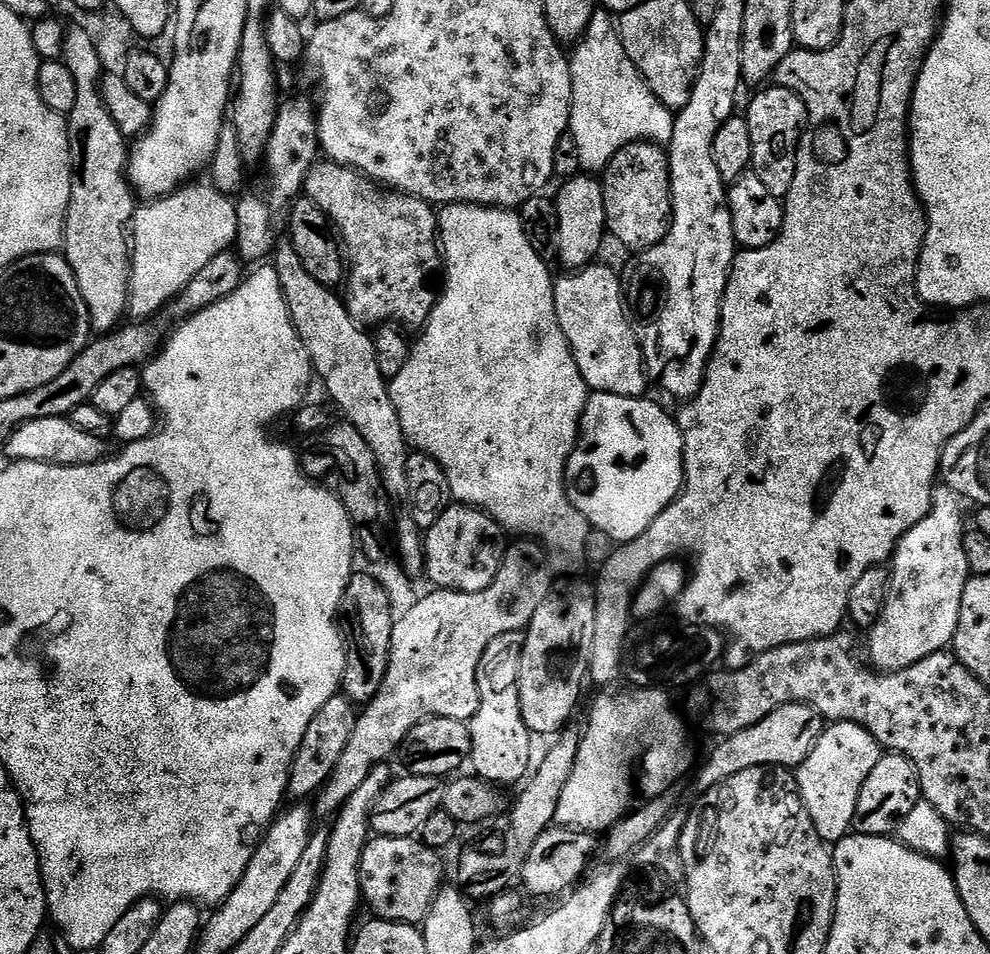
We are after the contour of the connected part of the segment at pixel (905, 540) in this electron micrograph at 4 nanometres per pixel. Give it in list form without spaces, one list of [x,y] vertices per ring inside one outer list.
[[[937,487],[934,492],[932,511],[926,518],[922,518],[922,522],[918,522],[918,526],[911,528],[900,540],[900,545],[896,547],[890,561],[888,597],[884,603],[880,621],[870,629],[870,636],[873,640],[873,662],[871,663],[877,669],[888,670],[893,667],[891,644],[909,643],[908,648],[912,651],[911,659],[918,661],[930,654],[947,649],[952,643],[952,636],[956,633],[958,626],[958,614],[962,610],[962,590],[970,578],[964,549],[966,525],[960,517],[959,503],[961,504],[961,501],[951,488]]]

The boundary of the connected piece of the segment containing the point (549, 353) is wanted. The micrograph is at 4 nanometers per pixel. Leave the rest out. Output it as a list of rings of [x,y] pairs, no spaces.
[[[445,204],[438,212],[438,239],[444,262],[440,298],[436,301],[428,323],[419,333],[420,341],[411,345],[409,358],[402,370],[398,370],[396,377],[388,381],[390,402],[394,402],[394,410],[398,410],[402,434],[406,434],[409,445],[415,451],[430,454],[430,458],[434,458],[434,462],[438,462],[438,466],[446,470],[446,479],[450,482],[455,503],[481,508],[495,518],[501,528],[509,533],[517,532],[520,538],[535,538],[546,549],[547,559],[553,569],[556,567],[564,572],[580,572],[584,568],[584,559],[588,556],[590,525],[588,519],[578,514],[578,510],[568,500],[566,473],[572,448],[580,434],[580,422],[584,419],[590,389],[578,370],[578,362],[574,362],[574,354],[566,342],[566,334],[562,334],[562,326],[558,326],[556,285],[554,275],[548,269],[551,268],[549,261],[534,254],[534,246],[530,246],[530,238],[526,238],[526,230],[519,215],[506,208],[484,208],[480,204]]]

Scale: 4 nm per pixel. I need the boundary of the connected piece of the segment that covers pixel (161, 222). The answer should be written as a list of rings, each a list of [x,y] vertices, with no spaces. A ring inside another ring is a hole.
[[[192,182],[187,186],[176,189],[175,192],[170,193],[168,196],[163,196],[160,200],[154,200],[145,203],[143,206],[137,207],[135,216],[132,217],[132,223],[130,225],[130,251],[132,253],[132,277],[128,283],[128,306],[131,315],[136,315],[136,318],[152,318],[159,308],[164,308],[173,303],[176,297],[179,296],[187,284],[190,282],[190,278],[194,278],[194,274],[198,274],[198,270],[203,270],[204,267],[210,262],[214,262],[214,258],[218,254],[229,251],[236,243],[236,231],[238,230],[238,218],[236,217],[236,205],[231,195],[224,195],[216,187],[209,186],[207,183],[196,184],[200,182]]]

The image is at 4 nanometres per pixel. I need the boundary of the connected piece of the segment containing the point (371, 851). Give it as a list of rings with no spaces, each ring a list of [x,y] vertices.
[[[373,835],[362,850],[360,863],[360,895],[371,915],[378,920],[419,925],[445,883],[440,856],[437,849],[428,848],[416,836]]]

